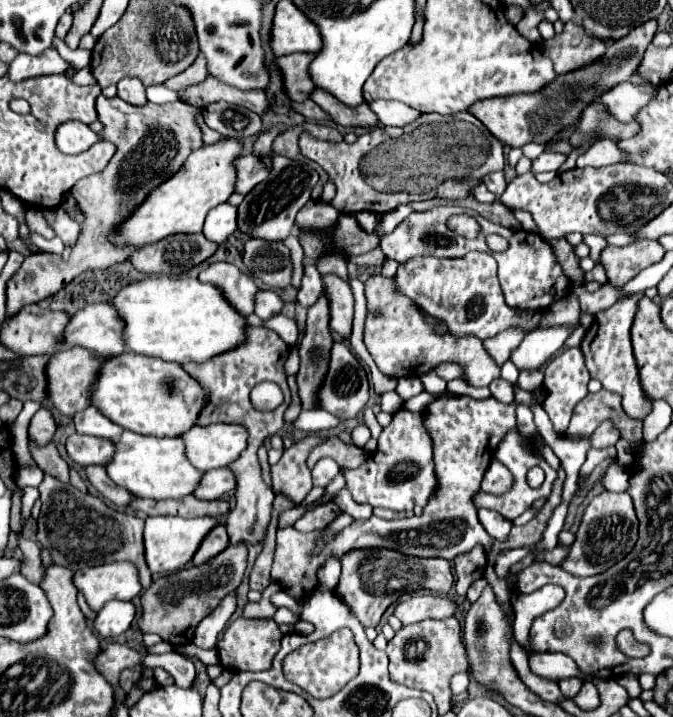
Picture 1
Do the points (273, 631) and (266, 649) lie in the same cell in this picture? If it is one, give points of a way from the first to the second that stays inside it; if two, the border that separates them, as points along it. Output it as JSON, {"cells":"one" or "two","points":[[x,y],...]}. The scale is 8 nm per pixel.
{"cells":"one","points":[[263,638]]}

